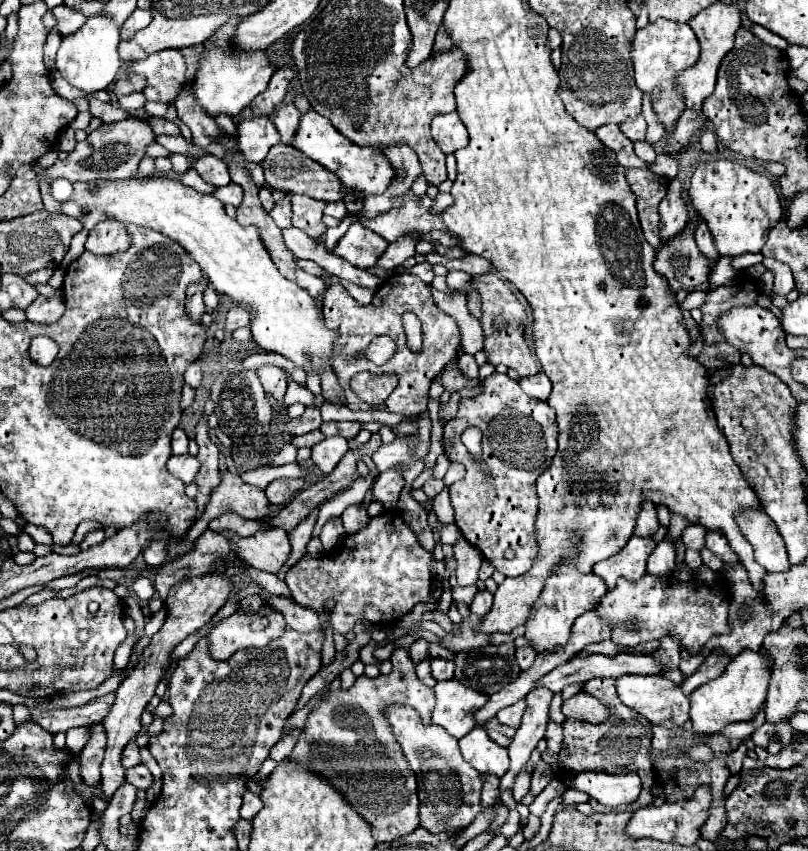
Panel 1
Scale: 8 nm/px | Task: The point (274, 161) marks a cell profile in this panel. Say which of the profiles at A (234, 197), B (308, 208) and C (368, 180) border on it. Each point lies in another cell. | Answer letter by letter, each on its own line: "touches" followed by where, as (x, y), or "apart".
A: apart
B: touches (309, 196)
C: touches (322, 165)

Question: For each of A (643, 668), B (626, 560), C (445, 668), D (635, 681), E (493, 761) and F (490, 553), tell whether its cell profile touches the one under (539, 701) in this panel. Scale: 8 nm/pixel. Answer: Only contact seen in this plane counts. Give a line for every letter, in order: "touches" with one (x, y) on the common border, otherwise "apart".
A: touches (546, 687)
B: apart
C: apart
D: apart
E: touches (508, 761)
F: apart

